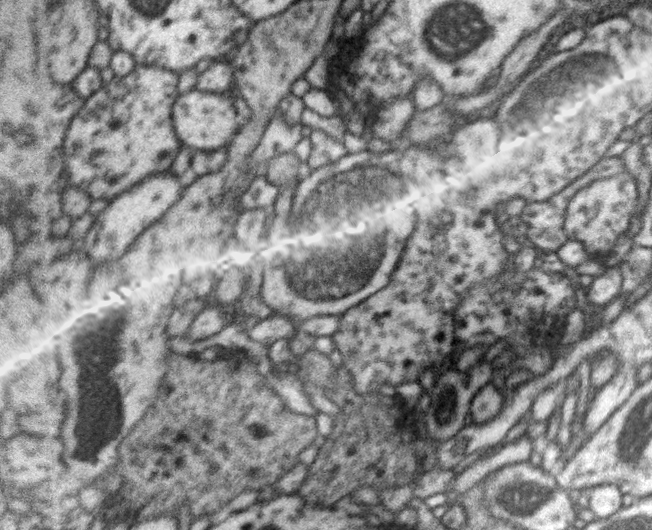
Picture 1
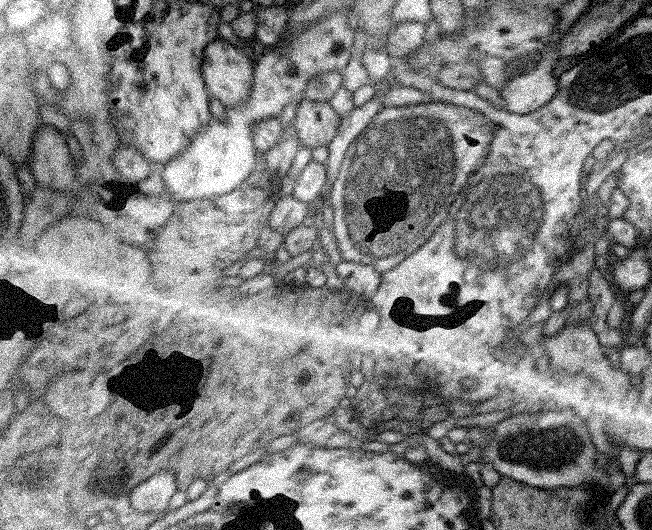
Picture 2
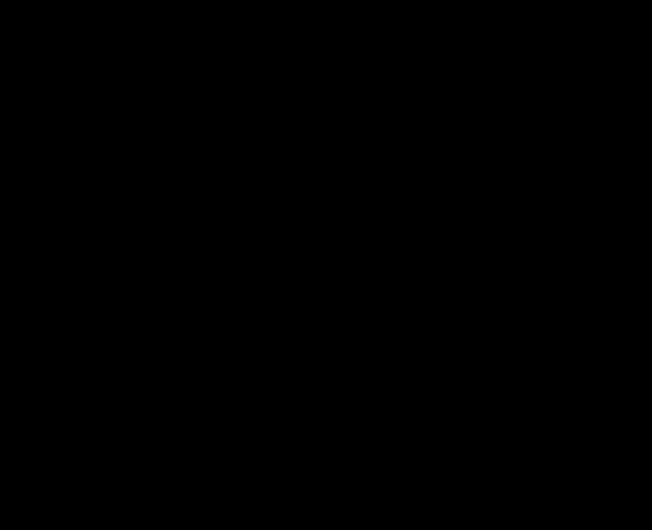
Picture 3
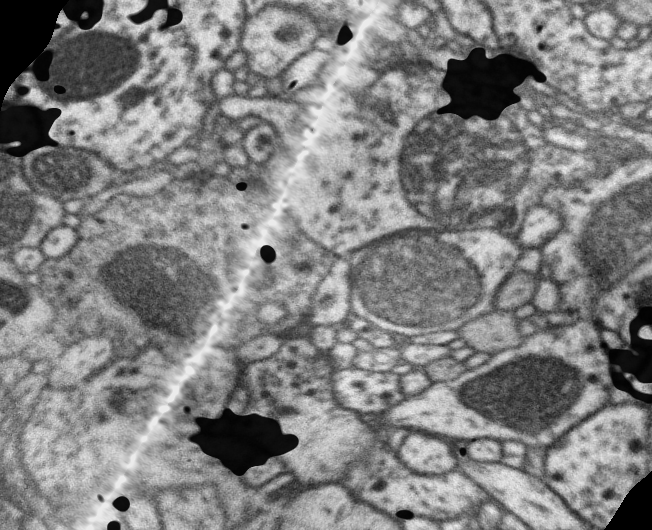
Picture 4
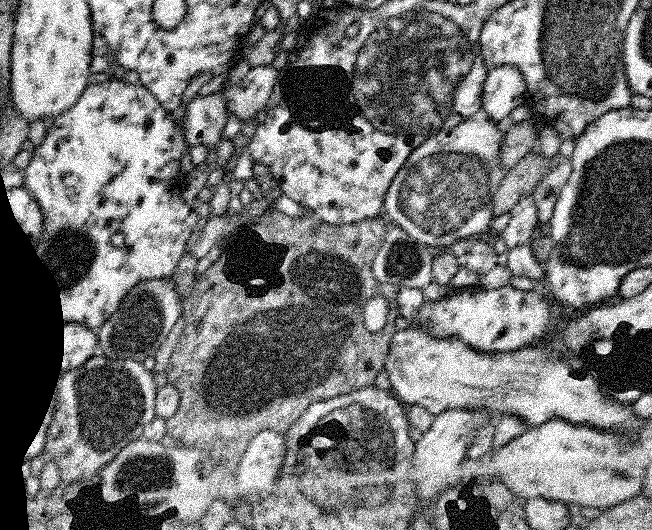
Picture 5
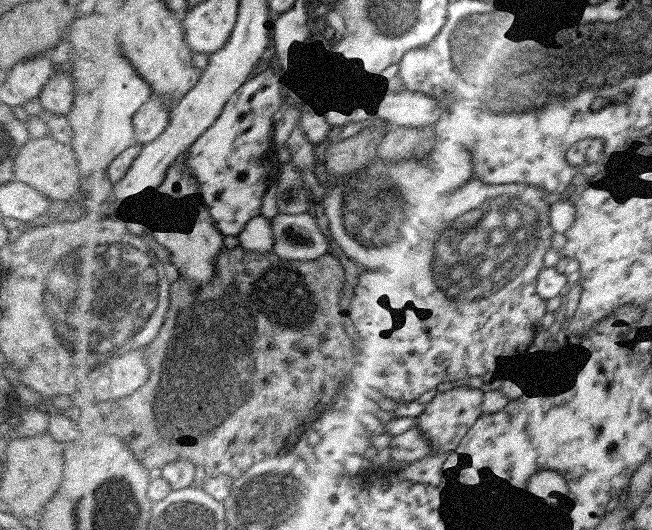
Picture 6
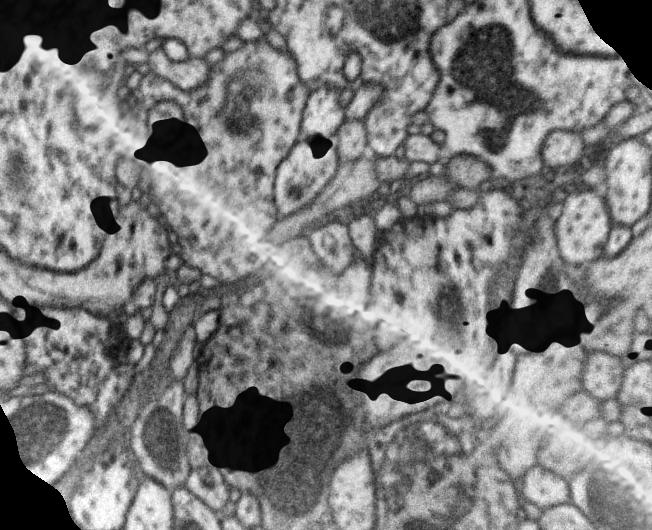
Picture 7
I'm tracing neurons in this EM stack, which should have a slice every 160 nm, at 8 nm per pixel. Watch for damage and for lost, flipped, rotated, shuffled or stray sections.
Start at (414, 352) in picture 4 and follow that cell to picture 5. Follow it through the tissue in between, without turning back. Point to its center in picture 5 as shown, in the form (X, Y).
(523, 219)

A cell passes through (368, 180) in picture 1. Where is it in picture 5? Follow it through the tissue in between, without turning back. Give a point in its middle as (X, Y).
(444, 193)

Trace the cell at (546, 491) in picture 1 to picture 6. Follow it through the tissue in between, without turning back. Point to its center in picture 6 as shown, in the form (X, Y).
(411, 446)

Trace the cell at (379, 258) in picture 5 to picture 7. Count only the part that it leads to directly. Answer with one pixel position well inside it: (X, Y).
(332, 244)

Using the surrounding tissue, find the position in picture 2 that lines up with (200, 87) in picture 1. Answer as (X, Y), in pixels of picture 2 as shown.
(233, 42)

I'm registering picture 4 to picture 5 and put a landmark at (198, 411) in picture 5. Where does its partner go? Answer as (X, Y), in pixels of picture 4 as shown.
(82, 276)

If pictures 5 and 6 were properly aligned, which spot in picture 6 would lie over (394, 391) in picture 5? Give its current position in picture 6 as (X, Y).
(167, 244)

